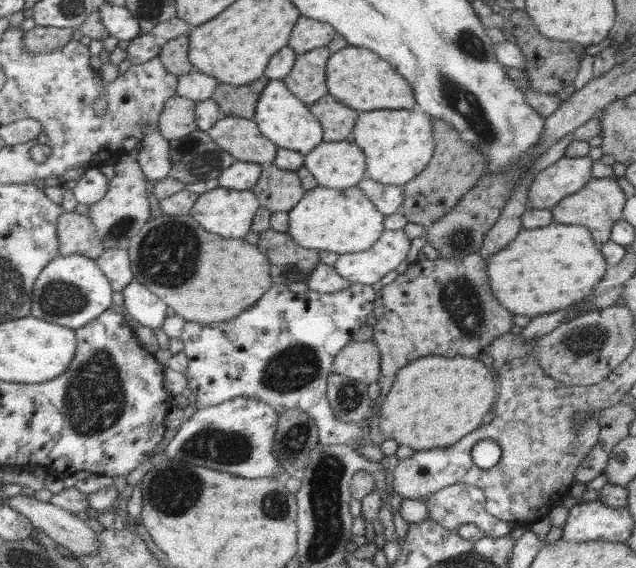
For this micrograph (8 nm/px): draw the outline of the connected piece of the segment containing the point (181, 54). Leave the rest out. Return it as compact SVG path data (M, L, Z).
M192 28L186 34L164 43L161 53L160 58L166 67L180 77L197 71L190 59L191 33Z

